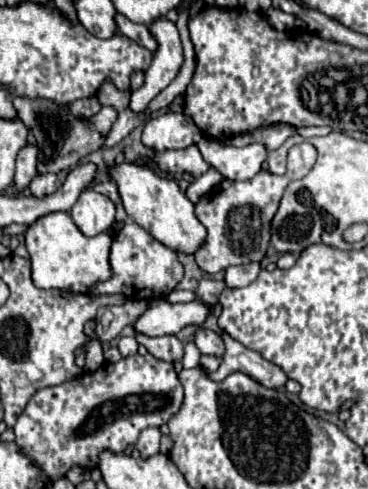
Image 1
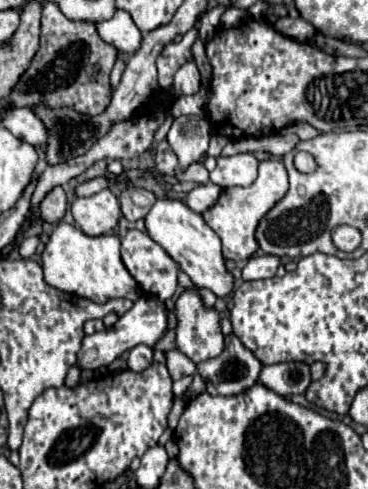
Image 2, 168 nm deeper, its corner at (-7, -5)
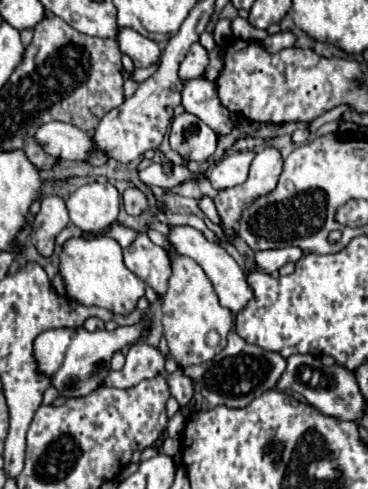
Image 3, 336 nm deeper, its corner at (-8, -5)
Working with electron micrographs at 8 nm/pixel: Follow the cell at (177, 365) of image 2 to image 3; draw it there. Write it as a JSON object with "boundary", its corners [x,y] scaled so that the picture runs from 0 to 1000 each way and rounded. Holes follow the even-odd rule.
{"boundary":[[[484,753],[473,765],[457,769],[457,789],[462,789],[462,806],[478,814],[478,822],[489,826],[489,834],[511,830],[516,818],[522,818],[522,777],[511,777],[495,757]]]}

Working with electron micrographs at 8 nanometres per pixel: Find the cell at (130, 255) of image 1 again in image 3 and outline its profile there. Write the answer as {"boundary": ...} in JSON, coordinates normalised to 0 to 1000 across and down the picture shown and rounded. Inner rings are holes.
{"boundary":[[[380,479],[348,507],[337,507],[337,536],[342,548],[380,573],[402,577],[424,601],[440,605],[451,597],[457,564],[467,560],[457,519],[397,479]]]}

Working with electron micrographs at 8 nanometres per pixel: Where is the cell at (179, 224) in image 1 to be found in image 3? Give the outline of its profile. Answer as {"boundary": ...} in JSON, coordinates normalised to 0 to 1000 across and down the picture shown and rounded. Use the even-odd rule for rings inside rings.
{"boundary":[[[478,462],[478,466],[462,470],[457,491],[462,491],[462,499],[467,499],[489,519],[522,528],[522,532],[560,556],[560,564],[571,569],[571,577],[576,577],[576,585],[582,585],[582,593],[587,593],[603,626],[614,626],[614,630],[625,630],[636,642],[647,642],[647,638],[663,634],[663,626],[690,609],[690,597],[685,597],[685,589],[674,585],[674,577],[668,577],[668,556],[641,540],[641,532],[636,532],[598,499],[565,495],[543,470],[516,466],[516,462]]]}

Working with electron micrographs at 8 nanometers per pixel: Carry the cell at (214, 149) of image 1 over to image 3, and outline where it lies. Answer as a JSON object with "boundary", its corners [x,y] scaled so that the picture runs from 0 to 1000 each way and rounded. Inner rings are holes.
{"boundary":[[[636,311],[609,319],[565,356],[576,384],[614,389],[658,376],[674,364],[674,335],[685,331],[685,311]]]}

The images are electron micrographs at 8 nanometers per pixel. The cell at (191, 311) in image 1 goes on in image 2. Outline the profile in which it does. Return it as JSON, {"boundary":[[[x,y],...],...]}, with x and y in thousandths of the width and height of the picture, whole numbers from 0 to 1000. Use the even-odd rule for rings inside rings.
{"boundary":[[[383,605],[367,618],[367,626],[351,638],[340,638],[307,671],[285,671],[280,679],[258,679],[226,691],[226,712],[215,716],[209,748],[220,757],[226,753],[258,757],[274,748],[296,748],[318,728],[329,728],[340,716],[367,712],[372,703],[416,712],[448,683],[454,683],[454,626],[421,605]]]}

